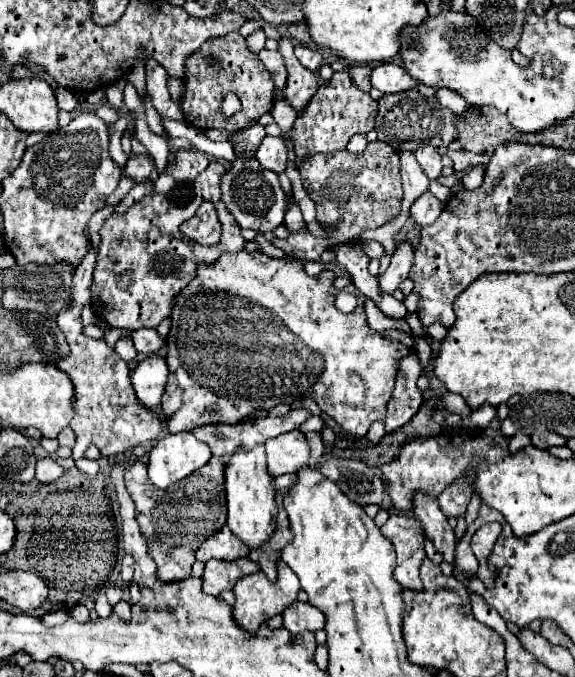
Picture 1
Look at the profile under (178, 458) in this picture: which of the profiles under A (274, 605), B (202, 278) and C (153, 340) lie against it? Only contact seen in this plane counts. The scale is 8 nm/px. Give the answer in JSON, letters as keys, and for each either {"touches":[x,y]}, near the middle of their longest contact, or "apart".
{"A":"apart","B":{"touches":[178,432]},"C":"apart"}

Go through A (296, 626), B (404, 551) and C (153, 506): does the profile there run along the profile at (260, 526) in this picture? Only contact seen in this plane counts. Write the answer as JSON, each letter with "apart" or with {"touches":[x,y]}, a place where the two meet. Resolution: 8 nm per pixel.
{"A":"apart","B":"apart","C":{"touches":[224,490]}}

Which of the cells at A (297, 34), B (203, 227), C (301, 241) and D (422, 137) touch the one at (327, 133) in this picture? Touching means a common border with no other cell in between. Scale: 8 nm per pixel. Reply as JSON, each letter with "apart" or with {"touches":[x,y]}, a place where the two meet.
{"A":"apart","B":"apart","C":{"touches":[326,152]},"D":{"touches":[376,115]}}

